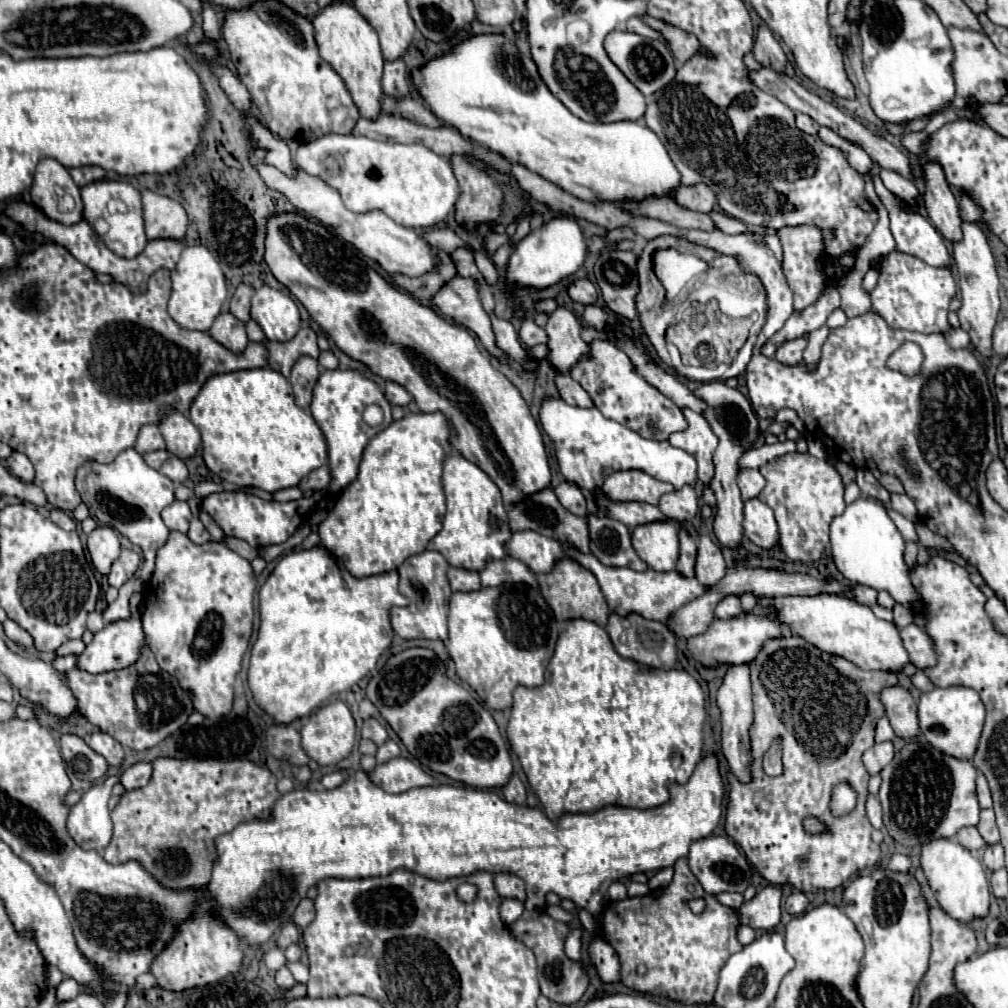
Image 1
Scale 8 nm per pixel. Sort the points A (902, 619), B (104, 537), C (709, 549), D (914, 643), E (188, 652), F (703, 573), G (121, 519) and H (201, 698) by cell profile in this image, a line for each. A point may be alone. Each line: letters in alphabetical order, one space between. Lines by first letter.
A
B
C F
D
E H
G

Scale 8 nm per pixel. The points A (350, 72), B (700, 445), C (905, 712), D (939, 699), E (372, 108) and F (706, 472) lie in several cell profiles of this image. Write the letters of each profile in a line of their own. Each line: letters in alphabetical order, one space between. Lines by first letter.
A E
B F
C
D

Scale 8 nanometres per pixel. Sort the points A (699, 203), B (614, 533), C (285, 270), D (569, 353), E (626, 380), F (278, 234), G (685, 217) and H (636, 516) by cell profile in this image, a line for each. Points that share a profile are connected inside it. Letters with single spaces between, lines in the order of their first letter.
A
B
C F
D
E
G
H

